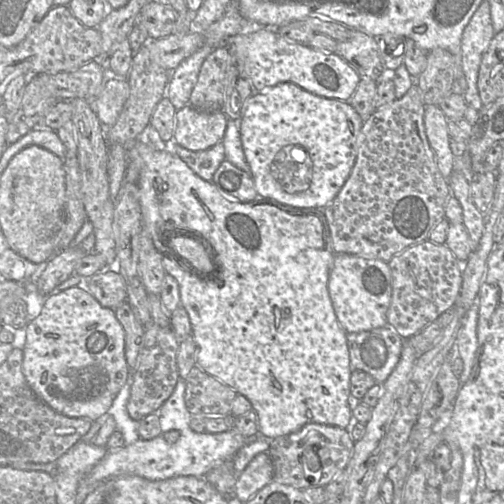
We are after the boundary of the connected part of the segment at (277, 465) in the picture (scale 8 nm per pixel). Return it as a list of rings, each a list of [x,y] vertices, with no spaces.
[[[308,423],[296,432],[271,439],[268,454],[274,468],[273,480],[300,490],[325,487],[347,466],[354,443],[346,429],[319,423]]]

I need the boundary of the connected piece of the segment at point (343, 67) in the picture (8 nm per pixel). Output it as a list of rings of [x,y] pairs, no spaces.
[[[262,27],[253,33],[235,35],[225,41],[231,57],[235,54],[245,63],[254,92],[291,82],[317,96],[349,103],[361,80],[355,69],[338,54],[326,54],[308,44],[290,41],[281,36],[277,29]]]

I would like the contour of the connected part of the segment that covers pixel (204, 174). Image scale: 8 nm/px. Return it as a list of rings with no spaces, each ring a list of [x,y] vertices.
[[[175,141],[165,143],[166,150],[178,155],[196,175],[206,181],[213,180],[215,171],[226,159],[225,148],[222,141],[202,151],[188,150]]]

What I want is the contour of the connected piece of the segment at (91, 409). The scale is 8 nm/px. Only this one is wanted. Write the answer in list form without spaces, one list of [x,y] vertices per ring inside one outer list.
[[[77,286],[50,296],[38,317],[27,325],[22,370],[32,391],[49,407],[68,417],[90,421],[106,414],[120,389],[130,380],[125,359],[125,331],[114,309],[103,307],[92,294]]]

